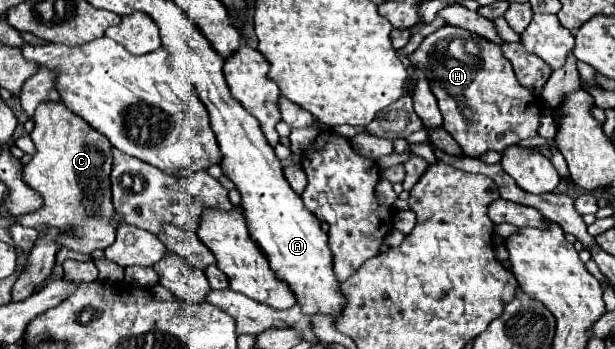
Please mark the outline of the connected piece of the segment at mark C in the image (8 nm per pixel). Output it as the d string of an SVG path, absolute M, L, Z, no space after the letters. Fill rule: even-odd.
M46 102L36 108L32 142L36 144L34 158L24 166L24 182L42 196L42 208L20 216L22 226L36 228L40 234L50 228L60 228L56 242L80 254L106 250L116 238L114 206L110 194L112 144L80 116L70 112L62 102Z

